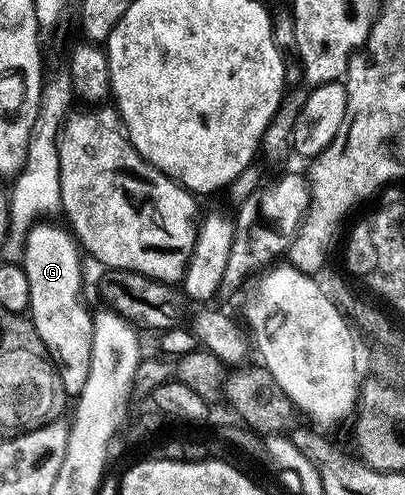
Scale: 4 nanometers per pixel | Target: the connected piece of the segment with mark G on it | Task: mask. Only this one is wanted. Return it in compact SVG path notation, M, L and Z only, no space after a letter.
M39 223L30 230L20 264L28 275L30 322L36 327L44 347L50 352L61 392L76 395L84 391L84 383L88 383L88 367L92 363L94 318L91 310L86 310L86 305L82 302L84 257L80 246L69 228L61 224L50 224L54 223Z

